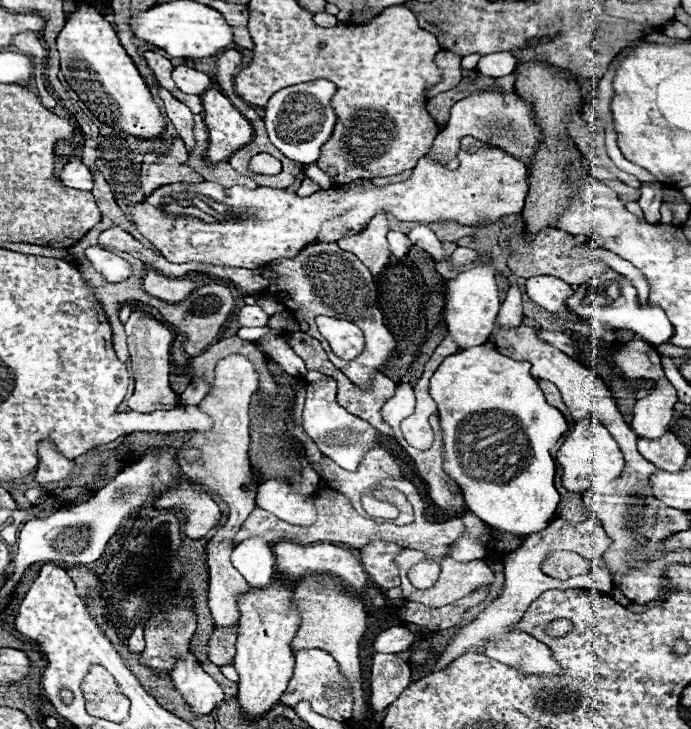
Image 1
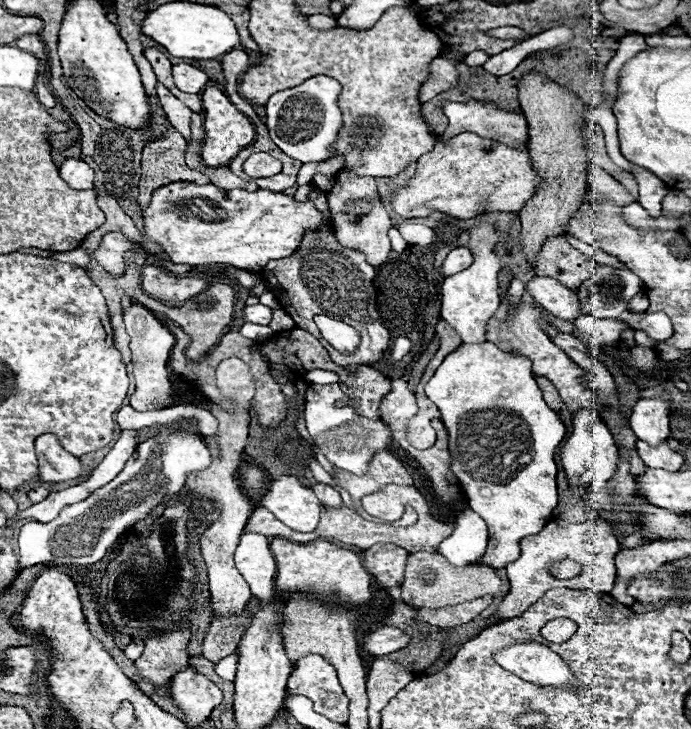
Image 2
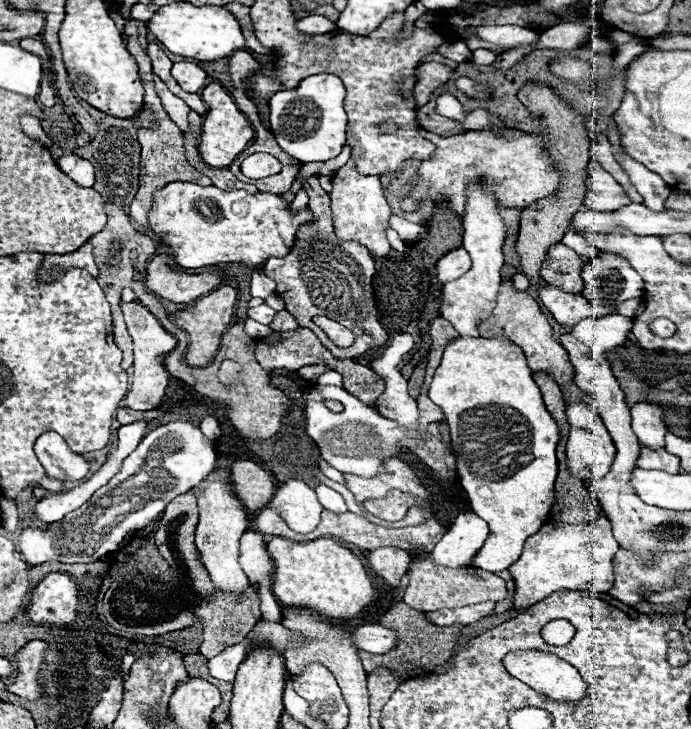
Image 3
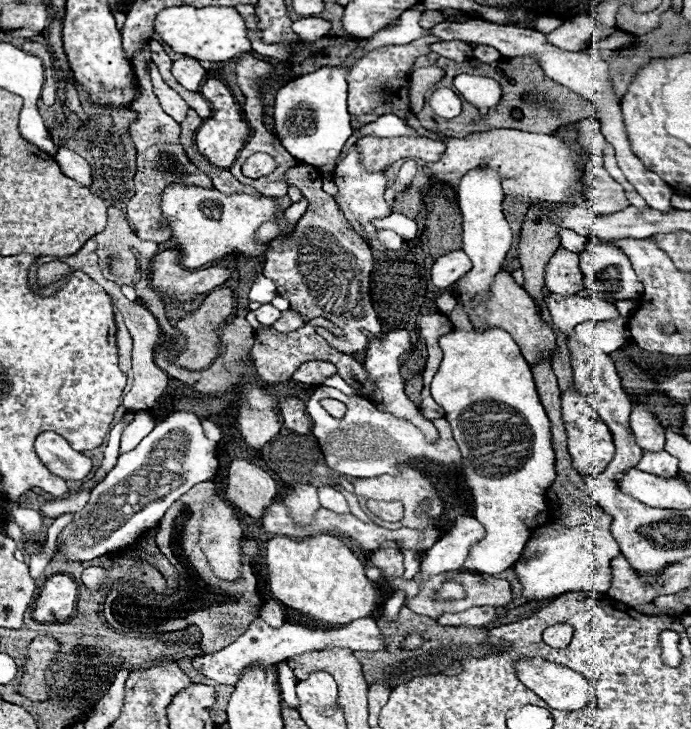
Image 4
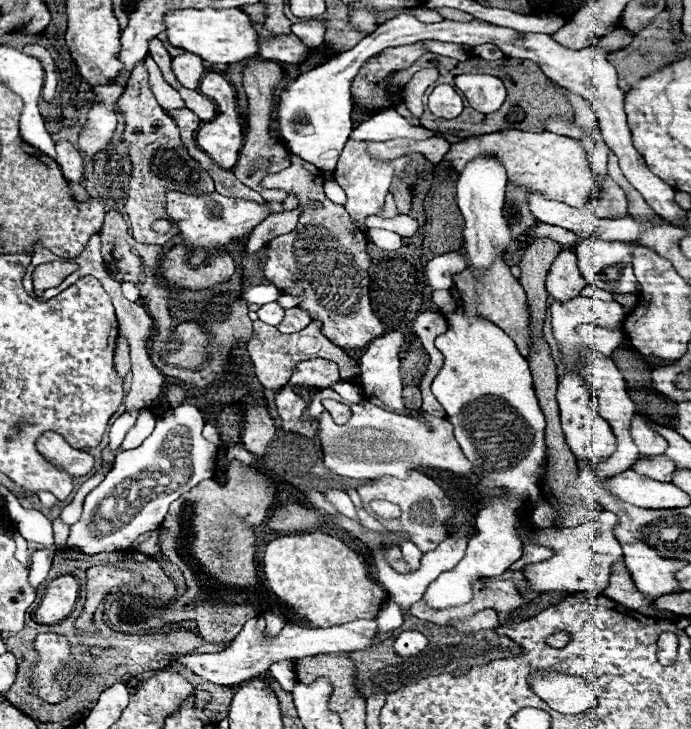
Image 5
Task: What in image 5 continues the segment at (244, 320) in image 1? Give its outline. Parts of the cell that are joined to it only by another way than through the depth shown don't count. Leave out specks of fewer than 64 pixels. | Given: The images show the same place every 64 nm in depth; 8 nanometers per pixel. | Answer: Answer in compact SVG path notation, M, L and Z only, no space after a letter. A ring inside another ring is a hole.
M270 302L270 304L264 304L260 310L258 310L258 320L270 324L270 326L278 326L284 318L284 310L278 308L276 302Z

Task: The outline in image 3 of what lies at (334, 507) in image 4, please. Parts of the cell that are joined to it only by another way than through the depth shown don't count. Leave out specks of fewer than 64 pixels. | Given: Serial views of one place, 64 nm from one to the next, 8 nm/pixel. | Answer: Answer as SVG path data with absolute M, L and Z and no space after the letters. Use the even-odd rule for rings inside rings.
M318 484L316 488L316 496L318 496L318 500L320 500L320 504L326 508L326 510L330 510L330 512L346 512L346 504L344 504L344 498L336 492L336 490L332 490L332 488L328 488L328 486L324 486L324 484Z

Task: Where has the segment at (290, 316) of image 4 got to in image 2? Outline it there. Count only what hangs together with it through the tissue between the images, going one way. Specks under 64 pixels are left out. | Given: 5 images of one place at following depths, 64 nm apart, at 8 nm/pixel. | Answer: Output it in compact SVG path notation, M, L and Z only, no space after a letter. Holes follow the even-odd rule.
M274 310L274 316L272 316L272 322L270 322L270 328L274 332L284 332L284 330L292 330L296 324L294 320L290 318L290 314L286 310Z

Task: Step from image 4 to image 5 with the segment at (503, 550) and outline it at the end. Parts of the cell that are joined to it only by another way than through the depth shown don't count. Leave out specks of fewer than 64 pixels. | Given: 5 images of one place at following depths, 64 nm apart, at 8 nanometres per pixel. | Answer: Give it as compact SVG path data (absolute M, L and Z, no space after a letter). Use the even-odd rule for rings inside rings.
M450 288L450 294L456 302L456 308L454 308L454 312L446 314L448 332L436 338L436 348L444 354L444 366L432 382L432 394L444 406L446 418L452 422L454 436L456 436L458 444L462 446L466 458L474 466L482 468L482 470L476 470L478 478L480 478L476 482L484 488L486 502L482 504L482 508L476 516L478 534L468 542L468 550L466 550L466 556L462 558L462 562L456 568L442 572L428 586L424 600L432 608L450 608L450 606L466 604L472 598L472 586L470 586L472 580L498 576L498 574L506 572L522 556L522 538L518 534L522 520L520 520L518 512L532 514L532 510L536 508L536 504L542 496L540 484L546 478L546 466L548 466L546 440L544 440L546 418L544 418L544 412L540 410L538 398L534 394L528 360L524 356L520 356L516 344L502 328L490 324L488 320L478 320L478 318L466 316L460 306L460 292L456 288Z

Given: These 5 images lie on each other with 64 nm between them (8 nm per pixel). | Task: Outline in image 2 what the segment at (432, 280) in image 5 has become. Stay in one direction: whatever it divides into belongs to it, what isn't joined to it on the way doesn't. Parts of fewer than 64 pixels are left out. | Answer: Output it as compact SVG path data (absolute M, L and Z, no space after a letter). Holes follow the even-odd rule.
M460 246L460 248L454 248L448 256L446 256L446 260L444 260L444 264L442 264L442 274L444 276L452 276L452 274L458 274L458 272L462 272L462 270L466 270L470 264L472 264L472 252L468 250L468 248L464 248L464 246Z

